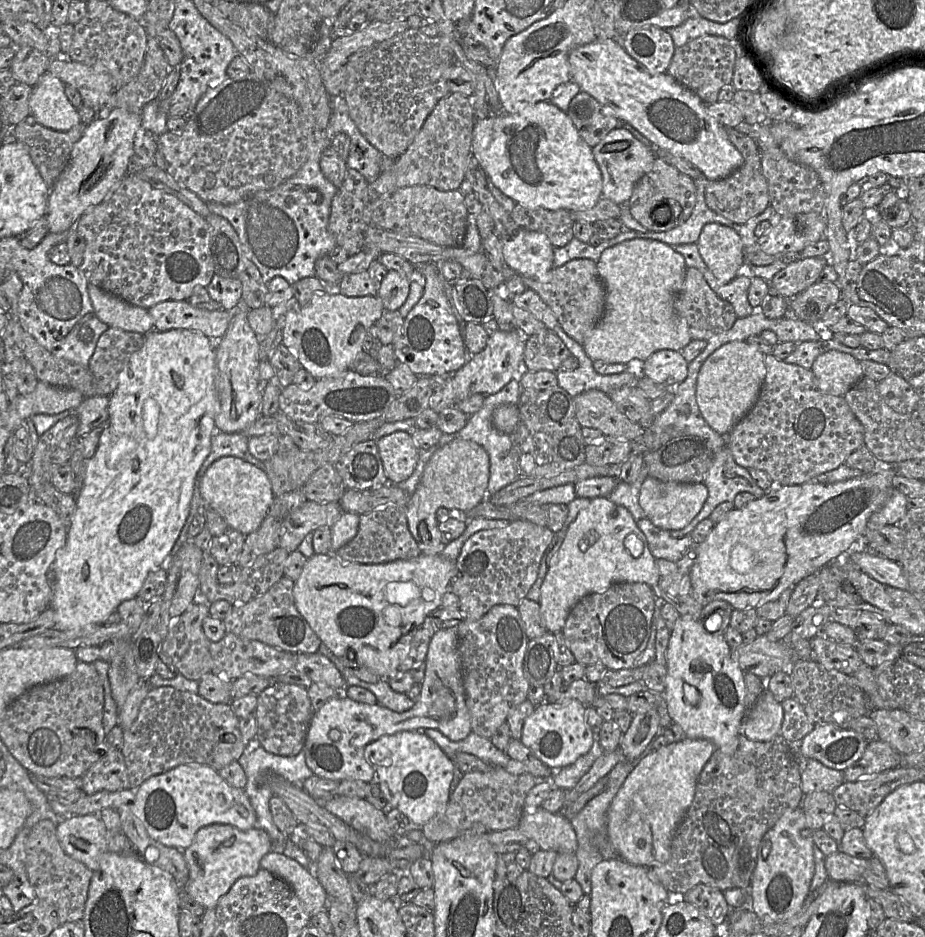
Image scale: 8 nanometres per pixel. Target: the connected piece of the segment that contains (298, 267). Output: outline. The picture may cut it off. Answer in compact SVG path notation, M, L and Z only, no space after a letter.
M344 97L332 99L329 124L324 131L314 129L312 150L294 176L275 188L255 192L233 204L206 202L211 213L222 216L234 227L244 253L258 268L266 284L276 276L283 277L291 285L302 278L316 276L316 260L337 246L327 226L331 202L338 188L325 178L320 169L322 152L331 146L336 134L344 133L350 139L347 168L357 170L369 184L381 173L384 155L360 133L349 116Z

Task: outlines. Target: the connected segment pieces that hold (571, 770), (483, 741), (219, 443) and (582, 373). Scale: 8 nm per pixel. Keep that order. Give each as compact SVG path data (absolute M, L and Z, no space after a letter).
M593 733L591 749L572 765L561 768L560 770L553 770L552 783L563 790L572 789L582 776L589 771L594 762L604 753L599 742L599 734Z
M424 729L423 732L430 737L454 762L457 753L468 753L476 756L485 763L504 767L509 761L507 754L496 748L490 739L479 736L473 731L461 741L451 741L436 729Z
M215 429L216 432L211 437L211 449L202 463L194 481L193 495L190 502L190 509L185 523L180 531L180 534L173 545L170 553L164 558L161 563L161 568L168 572L171 562L176 555L176 553L181 549L181 547L188 542L189 538L187 530L191 524L193 517L195 516L198 508L206 507L200 494L200 480L204 475L207 468L217 459L224 456L235 456L241 458L258 468L264 470L265 464L263 461L255 458L248 449L249 438L243 432L235 433L225 433L221 432L219 429Z
M560 325L554 328L554 333L558 335L579 363L575 370L559 369L556 372L558 386L573 398L588 390L599 390L609 395L623 386L635 385L637 376L643 376L632 373L628 368L618 374L601 375L594 370L593 360L585 353L582 345L566 334Z

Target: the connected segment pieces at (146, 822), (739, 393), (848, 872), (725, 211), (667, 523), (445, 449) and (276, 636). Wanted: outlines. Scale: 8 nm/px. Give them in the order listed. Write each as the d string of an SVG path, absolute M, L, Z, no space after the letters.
M199 763L179 765L154 775L135 789L102 790L93 795L85 795L72 804L61 804L54 800L49 804L60 819L83 815L99 816L99 812L105 808L117 810L120 806L127 806L151 838L179 850L188 848L197 831L204 826L225 824L246 831L257 823L256 812L244 789L230 785L218 771Z
M745 341L726 343L715 350L698 373L696 401L707 424L726 436L753 408L766 376L765 355Z
M840 851L825 859L828 879L839 883L862 882L868 864L869 859L856 858Z
M744 164L724 178L708 181L705 201L715 213L736 224L744 224L770 205L767 181L762 170L755 170L750 165Z
M648 477L640 489L639 504L646 518L655 526L665 530L680 530L701 511L707 496L708 490L703 482L662 482L656 478Z
M454 440L434 452L407 503L408 527L423 554L441 555L445 546L438 528L436 511L441 507L458 509L465 513L471 511L485 500L489 476L489 455L473 441Z
M283 576L264 595L245 604L232 605L223 620L226 632L291 653L316 653L322 641L295 605L294 584L292 579Z

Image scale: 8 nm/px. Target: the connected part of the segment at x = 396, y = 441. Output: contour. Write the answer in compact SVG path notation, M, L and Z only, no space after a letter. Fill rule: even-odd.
M396 431L377 440L385 474L391 483L409 478L418 462L420 450L407 431Z

